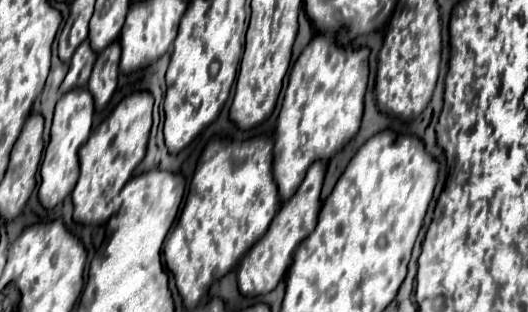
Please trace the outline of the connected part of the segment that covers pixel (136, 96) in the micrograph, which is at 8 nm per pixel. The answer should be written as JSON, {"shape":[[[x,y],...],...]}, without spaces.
{"shape":[[[137,91],[127,95],[107,119],[91,133],[85,147],[79,151],[81,175],[71,193],[75,205],[75,221],[79,223],[103,223],[115,214],[115,209],[108,206],[113,197],[120,193],[133,169],[141,163],[147,149],[147,139],[151,131],[151,109],[153,95],[149,91]]]}

